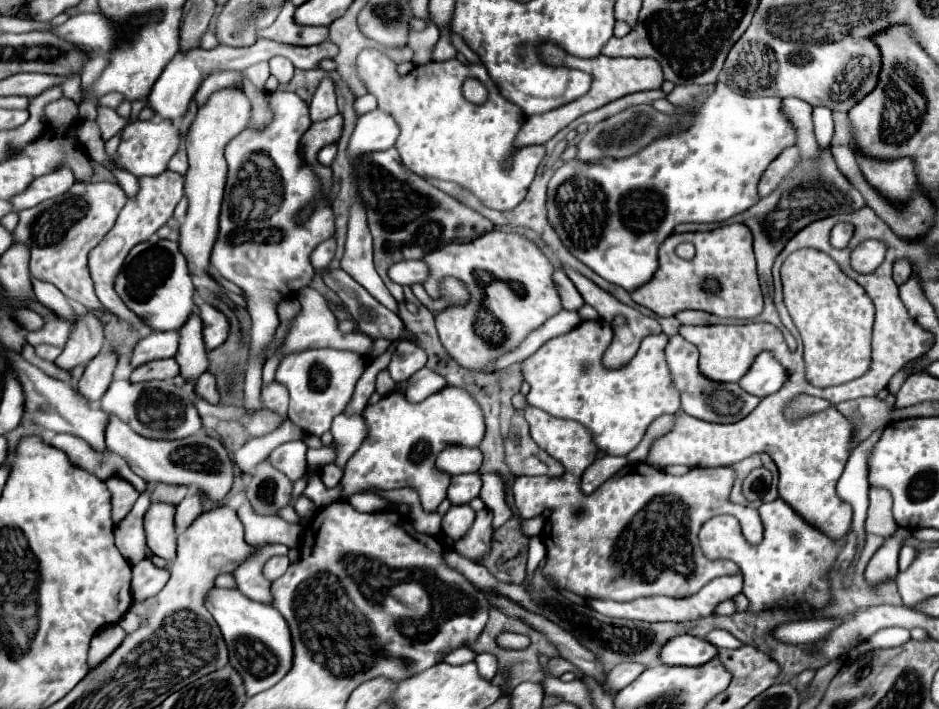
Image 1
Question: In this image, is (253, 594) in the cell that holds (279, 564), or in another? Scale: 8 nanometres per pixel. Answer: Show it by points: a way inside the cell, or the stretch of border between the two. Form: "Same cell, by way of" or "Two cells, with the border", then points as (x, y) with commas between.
Two cells, with the border (269, 583), (269, 580), (264, 578), (262, 572), (264, 564), (274, 556), (288, 555)

